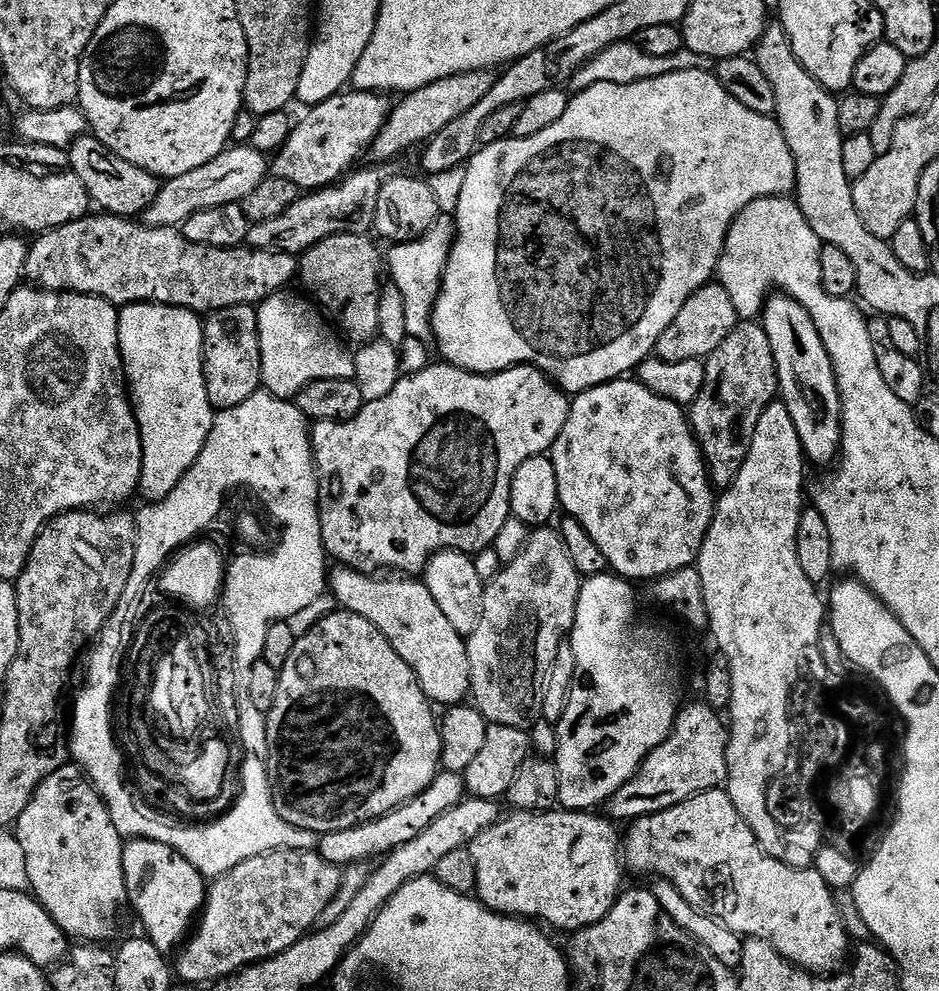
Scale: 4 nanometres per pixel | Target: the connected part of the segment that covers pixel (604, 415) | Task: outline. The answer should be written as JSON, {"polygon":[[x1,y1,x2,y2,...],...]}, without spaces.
{"polygon":[[636,378,611,380,610,383,597,388,575,393,568,410,566,426,562,426,562,434,558,434,558,438,554,442,550,459,554,462,554,474,558,474,560,508,568,511,565,513,571,519,582,522,582,526,586,526,586,530,589,532,590,538,594,538,598,550,602,550,602,554,606,554,609,569,615,575,623,576,629,582,637,582,636,580,655,582,674,570,682,570,695,565,696,559,700,557,702,542,706,542,706,534,716,516,718,496,714,491,712,480,708,477,708,463,704,460,700,443,696,440,695,432,692,431,689,413,681,405,654,394,646,386,642,386,639,379]]}

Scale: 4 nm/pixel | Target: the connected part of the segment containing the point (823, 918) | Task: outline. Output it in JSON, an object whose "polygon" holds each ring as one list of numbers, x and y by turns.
{"polygon":[[727,791,699,792,691,800,682,802,678,806,670,806,661,812,633,819,629,824,632,825,628,828,628,836,626,832,622,840,622,860,627,867,629,864,636,872,645,872,646,875,652,876,651,878,659,877,659,879,670,881,682,894,682,898,686,898,686,902,690,902,692,906,702,910,707,916,712,916,726,926,730,926,730,930,734,930,739,936,770,942,770,946,774,946,774,950,786,957,790,963,797,964,798,967,813,974,831,973,845,963,846,957,850,952,850,944,848,948,848,932,844,929,844,916,840,913,840,908,836,905,835,898,832,897,835,896,834,889,826,882,826,878,822,878,822,874,816,872,815,867,791,868,784,861,775,860,773,856,769,856,764,847,758,842,758,838,754,838,754,830,750,830,750,826,746,826,746,822,742,818,742,814,738,814,738,810,731,798,728,797]]}

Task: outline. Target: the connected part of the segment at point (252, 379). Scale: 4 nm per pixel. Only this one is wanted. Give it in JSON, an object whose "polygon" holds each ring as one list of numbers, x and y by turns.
{"polygon":[[247,304,211,313,204,320,204,377,213,409,230,410,242,406,246,398,261,391,261,374,262,350,256,308]]}

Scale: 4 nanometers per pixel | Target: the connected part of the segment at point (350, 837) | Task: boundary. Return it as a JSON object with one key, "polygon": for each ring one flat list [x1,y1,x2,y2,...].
{"polygon":[[441,770,437,772,432,785,426,790,422,790,422,794,418,794,410,802,390,810,384,816,379,816,376,820,371,820,365,824,350,826,350,830,334,830,333,832,323,833,318,840,319,854,322,858,326,858,328,864,337,866,368,862,371,861,371,856,376,856,375,858,383,857,385,854,394,851,398,846,406,846,406,842,414,842,414,838,418,838,418,834,422,834,422,830,426,830,426,826,430,826,430,822,434,822,434,818,446,814,446,810,458,806,465,798,466,789,464,787,463,775,459,772,445,772]]}

